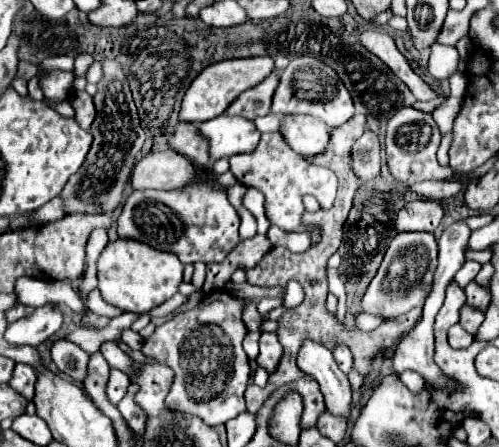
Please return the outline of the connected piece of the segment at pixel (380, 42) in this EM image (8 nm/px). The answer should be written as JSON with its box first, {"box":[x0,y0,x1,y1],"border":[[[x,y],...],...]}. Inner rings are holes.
{"box":[359,31,437,101],"border":[[[365,31],[365,33],[361,33],[359,41],[361,41],[361,45],[365,45],[365,49],[369,49],[373,55],[377,55],[411,89],[415,99],[431,101],[437,97],[437,93],[411,69],[407,59],[395,47],[395,41],[389,33]]]}

